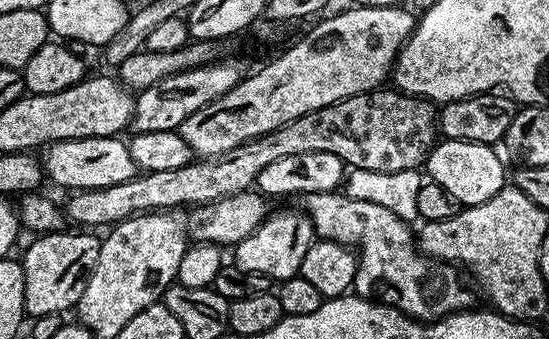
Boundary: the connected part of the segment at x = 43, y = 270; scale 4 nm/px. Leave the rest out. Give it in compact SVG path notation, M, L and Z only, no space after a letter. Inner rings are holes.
M59 230L39 235L30 244L30 249L26 252L26 257L21 257L20 263L24 270L24 306L25 315L30 318L39 316L57 316L66 314L66 311L73 309L77 305L80 294L84 294L84 286L96 266L96 258L100 258L100 246L102 240L97 235L86 230L70 230L66 232Z

